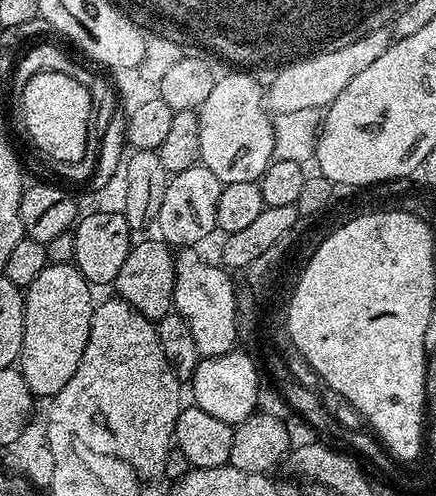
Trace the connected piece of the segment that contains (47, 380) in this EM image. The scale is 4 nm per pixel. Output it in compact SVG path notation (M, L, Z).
M48 264L25 291L26 315L20 355L20 371L34 396L49 400L72 380L84 344L88 344L90 321L96 298L90 295L91 283L73 264Z

